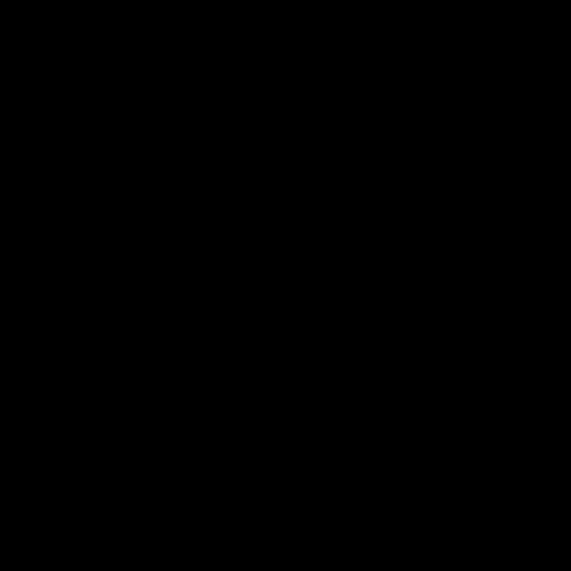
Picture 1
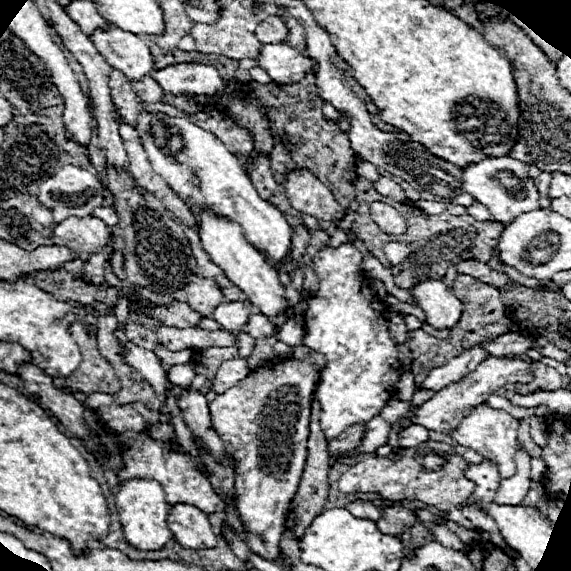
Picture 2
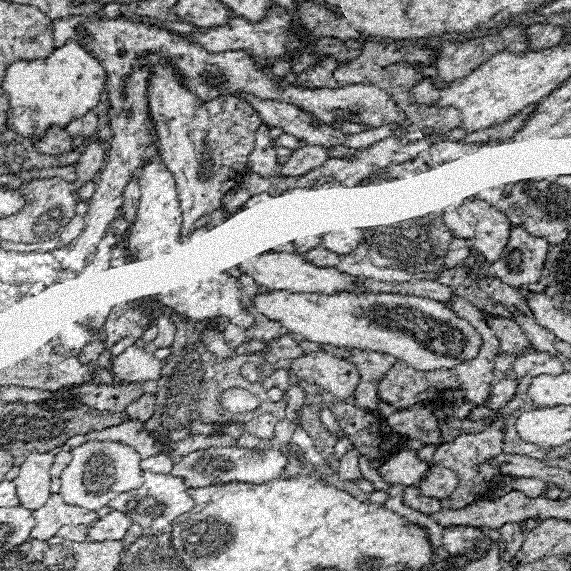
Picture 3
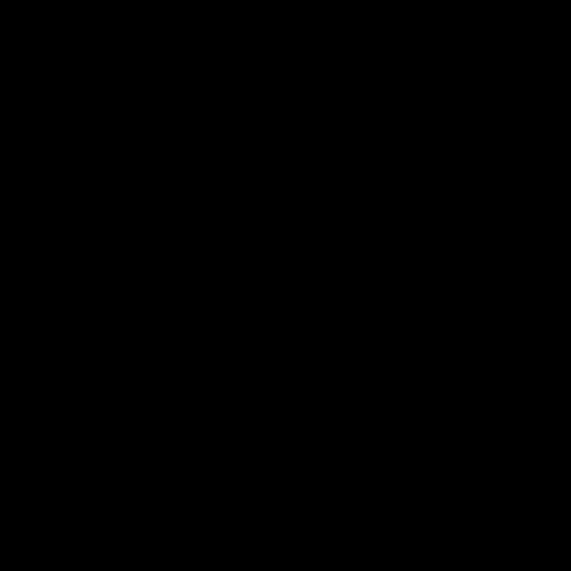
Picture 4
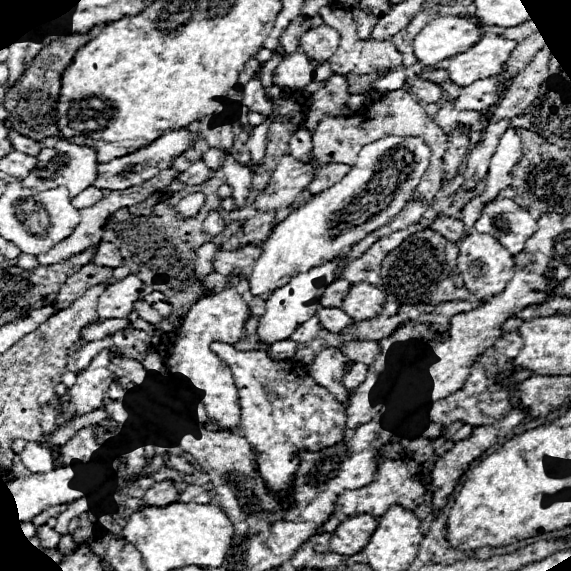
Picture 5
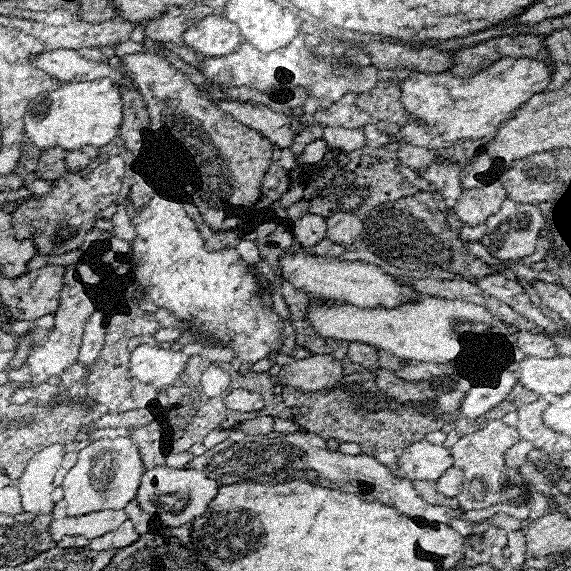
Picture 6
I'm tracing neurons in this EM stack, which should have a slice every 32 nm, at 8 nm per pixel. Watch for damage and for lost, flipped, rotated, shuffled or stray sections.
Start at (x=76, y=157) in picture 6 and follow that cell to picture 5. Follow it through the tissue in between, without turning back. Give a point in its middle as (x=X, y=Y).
(x=194, y=493)

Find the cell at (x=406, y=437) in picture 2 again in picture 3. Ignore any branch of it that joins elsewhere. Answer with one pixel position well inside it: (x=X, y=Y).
(x=75, y=225)

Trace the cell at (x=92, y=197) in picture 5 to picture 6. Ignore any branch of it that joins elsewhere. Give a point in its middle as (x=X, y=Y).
(x=182, y=459)

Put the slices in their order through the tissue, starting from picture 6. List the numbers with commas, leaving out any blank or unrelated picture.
6, 2, 3, 5

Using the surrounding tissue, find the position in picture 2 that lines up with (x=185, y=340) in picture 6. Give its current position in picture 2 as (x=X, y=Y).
(x=397, y=302)

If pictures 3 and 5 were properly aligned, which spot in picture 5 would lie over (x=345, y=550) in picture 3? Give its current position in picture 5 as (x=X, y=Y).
(x=207, y=28)

